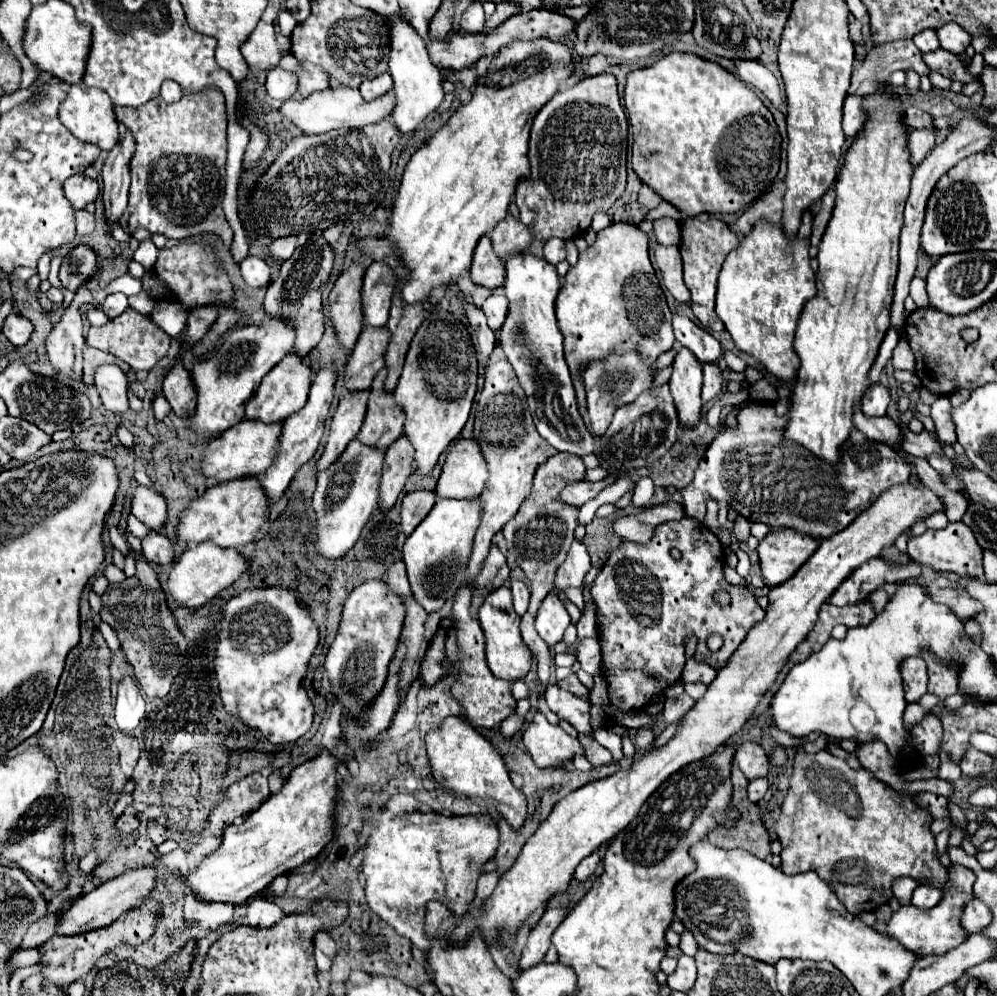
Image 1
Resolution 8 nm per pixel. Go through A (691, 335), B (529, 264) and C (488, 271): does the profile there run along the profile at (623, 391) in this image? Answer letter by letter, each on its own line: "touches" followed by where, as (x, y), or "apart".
A: apart
B: touches (591, 432)
C: apart

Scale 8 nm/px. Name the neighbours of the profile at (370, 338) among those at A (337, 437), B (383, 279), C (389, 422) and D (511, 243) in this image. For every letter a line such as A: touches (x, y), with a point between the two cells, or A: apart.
A: touches (358, 393)
B: touches (373, 327)
C: touches (375, 377)
D: apart

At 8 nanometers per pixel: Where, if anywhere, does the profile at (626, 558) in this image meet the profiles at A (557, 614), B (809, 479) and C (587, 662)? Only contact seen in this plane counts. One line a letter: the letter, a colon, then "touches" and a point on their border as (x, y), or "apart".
A: apart
B: touches (694, 518)
C: touches (601, 652)

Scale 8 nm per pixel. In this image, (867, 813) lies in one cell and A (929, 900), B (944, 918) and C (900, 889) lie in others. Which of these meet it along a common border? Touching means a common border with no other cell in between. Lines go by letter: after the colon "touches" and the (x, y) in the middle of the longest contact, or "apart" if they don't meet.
A: touches (931, 883)
B: touches (947, 877)
C: touches (903, 876)

